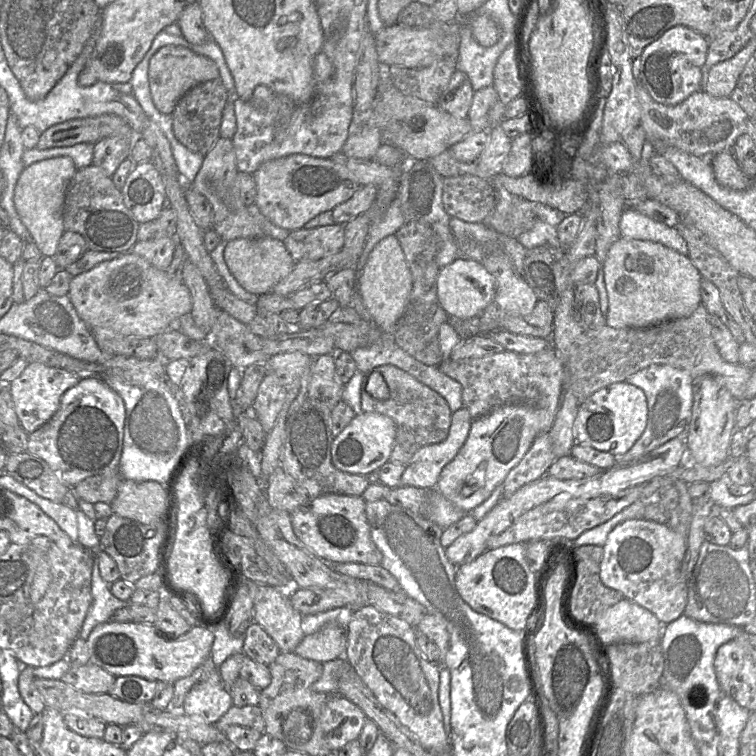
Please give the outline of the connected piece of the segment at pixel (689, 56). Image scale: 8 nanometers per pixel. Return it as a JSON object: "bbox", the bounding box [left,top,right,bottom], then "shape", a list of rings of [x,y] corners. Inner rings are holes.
{"bbox":[638,25,709,105],"shape":[[[676,25],[650,43],[638,59],[639,81],[652,99],[663,105],[676,105],[702,89],[702,67],[709,41],[695,30]]]}

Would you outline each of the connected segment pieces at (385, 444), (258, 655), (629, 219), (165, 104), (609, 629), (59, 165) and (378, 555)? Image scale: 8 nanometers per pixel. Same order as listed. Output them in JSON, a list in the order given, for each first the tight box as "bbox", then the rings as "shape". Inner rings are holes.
[{"bbox":[331,412,396,476],"shape":[[[363,412],[334,437],[331,445],[331,460],[340,471],[349,474],[368,476],[377,472],[382,465],[389,461],[396,436],[394,421],[382,414]]]},{"bbox":[242,622,280,666],"shape":[[[253,622],[244,633],[242,652],[254,662],[268,666],[280,654],[280,649],[262,627]]]},{"bbox":[619,209,688,256],"shape":[[[624,209],[619,229],[622,237],[657,242],[684,256],[688,255],[686,242],[675,227],[669,227],[633,209]]]},{"bbox":[149,46,220,114],"shape":[[[163,46],[152,56],[149,64],[151,97],[156,108],[165,114],[172,114],[179,99],[192,87],[217,78],[220,75],[214,61],[182,46]]]},{"bbox":[594,597,664,645],"shape":[[[625,597],[605,610],[594,626],[608,645],[661,640],[664,628],[652,612]]]},{"bbox":[13,157,77,257],"shape":[[[70,157],[47,158],[26,166],[15,185],[13,200],[16,211],[43,257],[53,257],[56,254],[60,238],[65,232],[65,193],[76,171],[77,167]]]},{"bbox":[291,494,382,565],"shape":[[[328,494],[311,500],[291,513],[295,536],[327,563],[381,565],[382,553],[370,536],[362,496]]]}]

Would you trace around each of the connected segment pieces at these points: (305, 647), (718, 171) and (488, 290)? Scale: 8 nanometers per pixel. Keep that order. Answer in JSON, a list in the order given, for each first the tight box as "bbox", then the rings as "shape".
[{"bbox":[294,623,347,663],"shape":[[[328,623],[313,634],[305,635],[294,653],[320,663],[344,656],[347,648],[347,630],[336,623]]]},{"bbox":[710,151,751,190],"shape":[[[722,151],[710,157],[710,164],[717,182],[731,190],[746,190],[751,185],[731,151]]]},{"bbox":[437,257,494,319],"shape":[[[459,257],[442,267],[437,278],[437,296],[450,317],[470,319],[479,316],[494,300],[494,277],[478,262]]]}]

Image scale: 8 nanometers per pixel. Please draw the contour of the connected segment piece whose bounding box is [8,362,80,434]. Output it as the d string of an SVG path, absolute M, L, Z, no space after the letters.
M29 362L21 375L8 386L16 415L24 431L31 434L46 424L59 409L63 394L79 381L79 377L62 368Z

